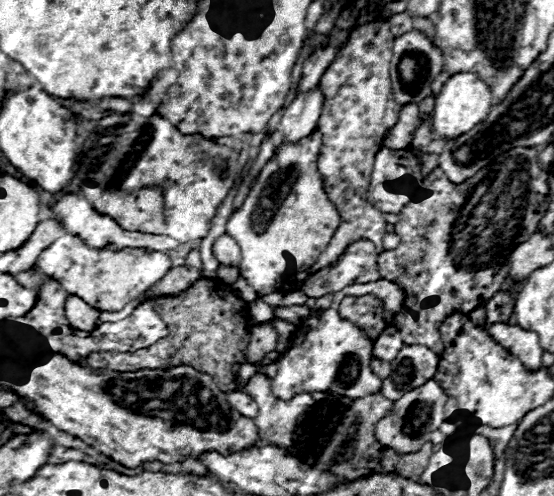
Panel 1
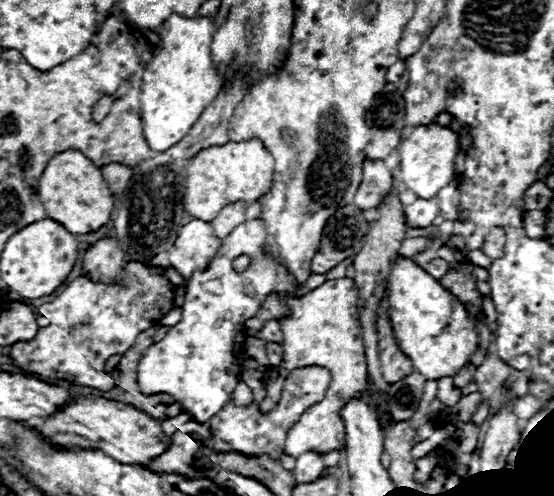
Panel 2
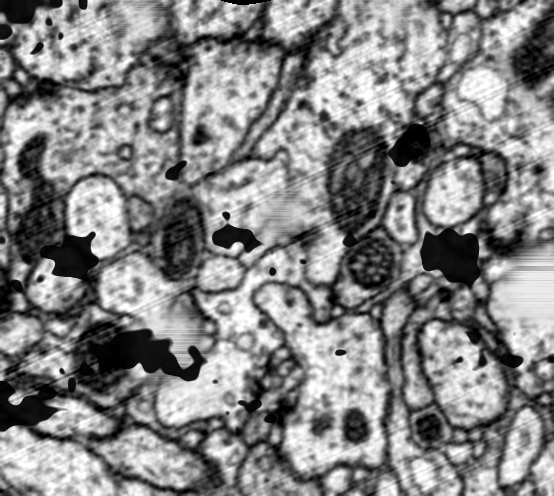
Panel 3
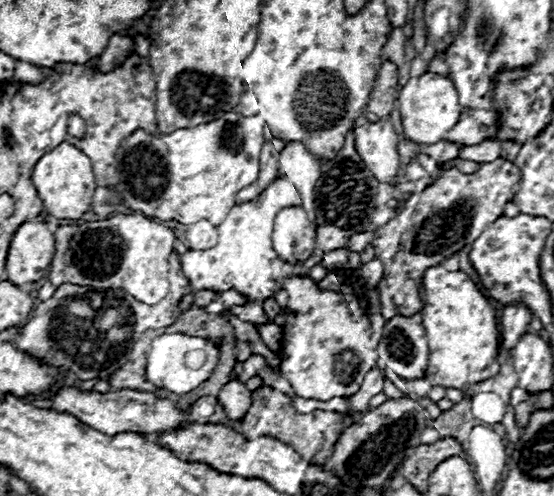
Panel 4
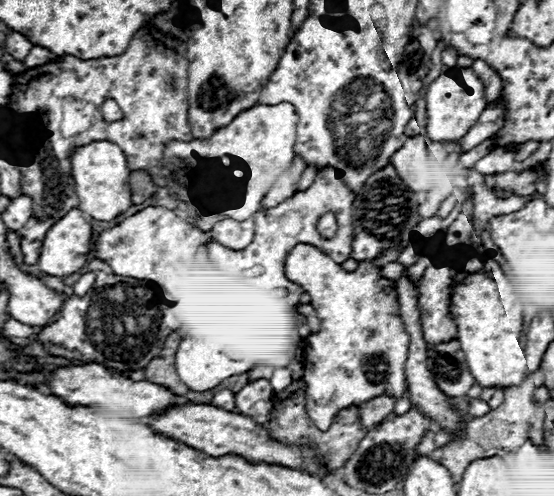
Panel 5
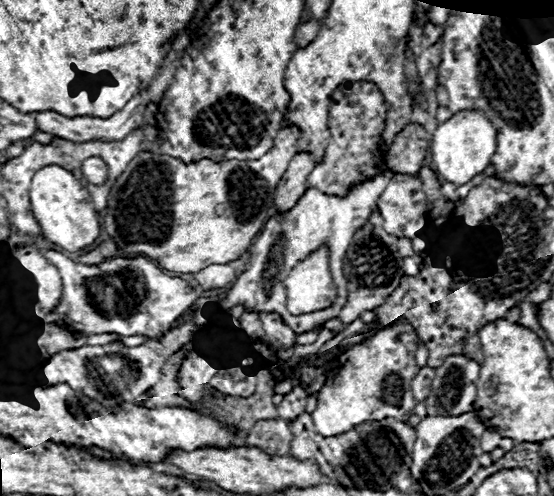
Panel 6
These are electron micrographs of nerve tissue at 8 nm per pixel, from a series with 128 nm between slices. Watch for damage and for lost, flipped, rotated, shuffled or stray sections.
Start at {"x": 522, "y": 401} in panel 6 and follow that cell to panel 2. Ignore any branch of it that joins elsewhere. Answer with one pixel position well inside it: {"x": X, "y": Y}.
{"x": 431, "y": 325}

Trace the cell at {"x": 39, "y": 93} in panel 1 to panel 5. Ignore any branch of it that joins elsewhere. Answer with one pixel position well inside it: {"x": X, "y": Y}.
{"x": 101, "y": 173}

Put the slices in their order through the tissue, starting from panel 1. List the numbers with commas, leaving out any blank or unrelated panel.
1, 6, 4, 5, 3, 2

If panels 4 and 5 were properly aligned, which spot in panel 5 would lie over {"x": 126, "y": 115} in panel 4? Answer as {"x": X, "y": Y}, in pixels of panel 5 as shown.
{"x": 158, "y": 106}

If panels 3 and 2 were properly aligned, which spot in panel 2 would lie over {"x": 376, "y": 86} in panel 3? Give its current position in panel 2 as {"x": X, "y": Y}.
{"x": 345, "y": 50}

